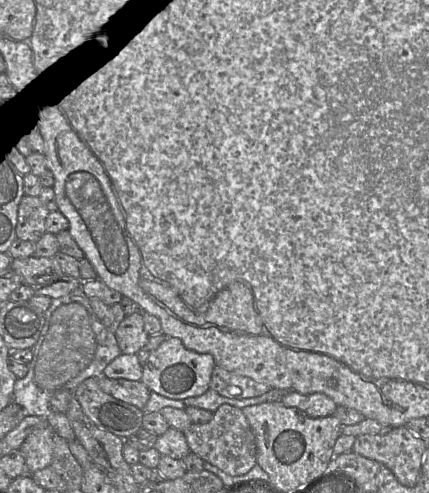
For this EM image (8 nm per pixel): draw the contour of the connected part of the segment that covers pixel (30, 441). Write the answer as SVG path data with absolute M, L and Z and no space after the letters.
M51 427L35 429L27 436L19 449L26 462L26 473L33 474L51 465L53 437Z

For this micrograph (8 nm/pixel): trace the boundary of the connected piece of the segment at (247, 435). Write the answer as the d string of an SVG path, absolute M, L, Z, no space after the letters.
M222 404L210 421L192 423L183 433L191 452L231 476L245 475L257 463L255 434L242 410L230 404Z

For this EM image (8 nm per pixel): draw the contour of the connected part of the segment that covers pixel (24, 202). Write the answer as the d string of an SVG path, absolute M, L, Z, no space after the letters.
M24 195L18 206L17 239L36 243L46 233L45 220L49 212L38 196Z

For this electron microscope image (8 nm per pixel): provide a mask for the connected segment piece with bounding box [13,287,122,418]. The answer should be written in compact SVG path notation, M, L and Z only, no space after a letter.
M79 287L65 296L52 299L32 353L26 376L15 381L13 401L24 408L26 416L47 418L51 412L51 398L56 393L75 391L85 379L100 377L105 367L122 352L113 330L97 317L89 298Z

